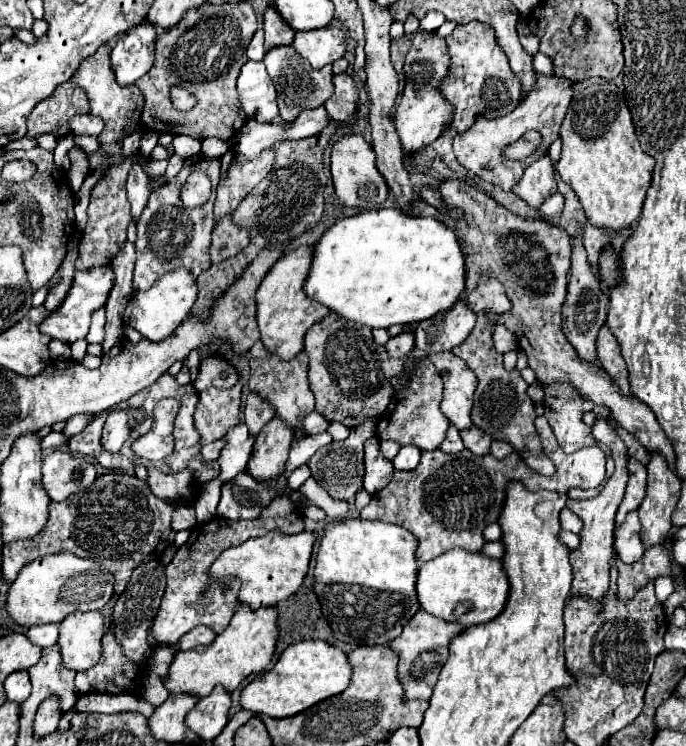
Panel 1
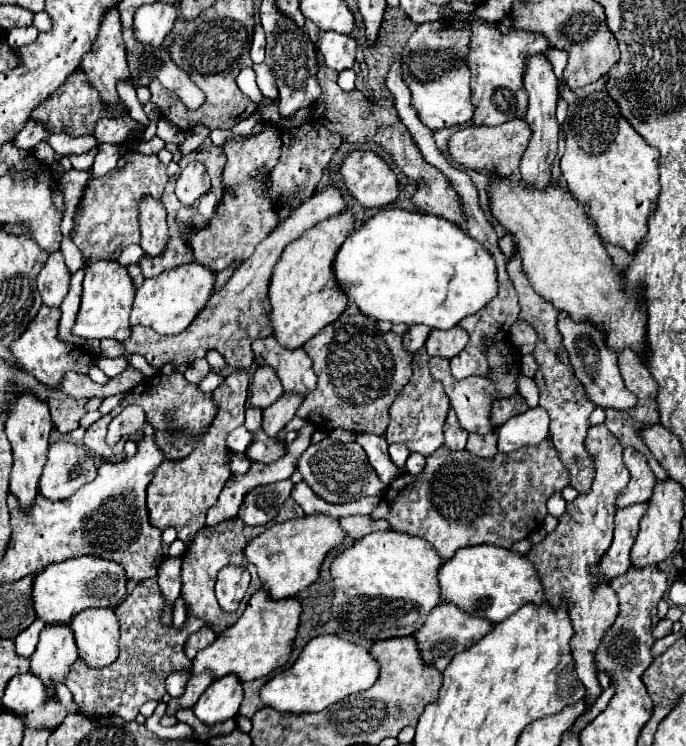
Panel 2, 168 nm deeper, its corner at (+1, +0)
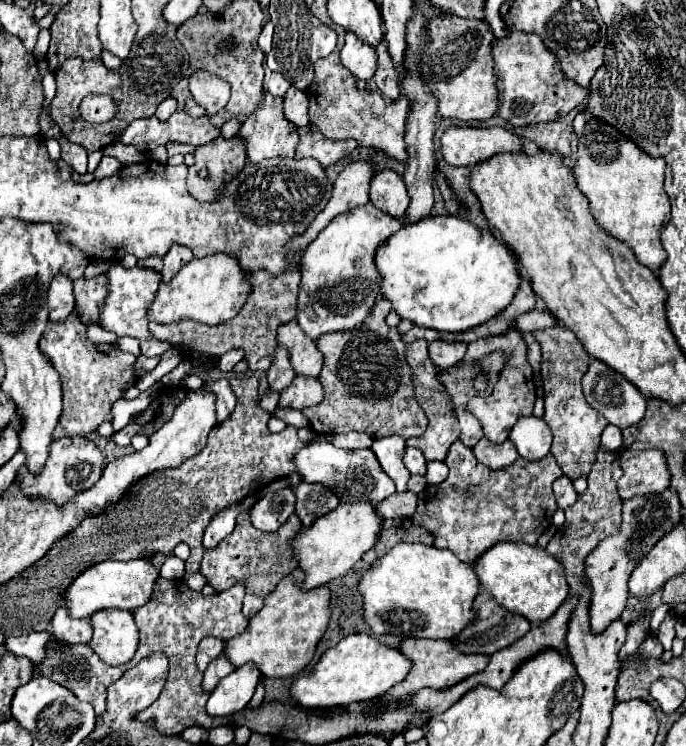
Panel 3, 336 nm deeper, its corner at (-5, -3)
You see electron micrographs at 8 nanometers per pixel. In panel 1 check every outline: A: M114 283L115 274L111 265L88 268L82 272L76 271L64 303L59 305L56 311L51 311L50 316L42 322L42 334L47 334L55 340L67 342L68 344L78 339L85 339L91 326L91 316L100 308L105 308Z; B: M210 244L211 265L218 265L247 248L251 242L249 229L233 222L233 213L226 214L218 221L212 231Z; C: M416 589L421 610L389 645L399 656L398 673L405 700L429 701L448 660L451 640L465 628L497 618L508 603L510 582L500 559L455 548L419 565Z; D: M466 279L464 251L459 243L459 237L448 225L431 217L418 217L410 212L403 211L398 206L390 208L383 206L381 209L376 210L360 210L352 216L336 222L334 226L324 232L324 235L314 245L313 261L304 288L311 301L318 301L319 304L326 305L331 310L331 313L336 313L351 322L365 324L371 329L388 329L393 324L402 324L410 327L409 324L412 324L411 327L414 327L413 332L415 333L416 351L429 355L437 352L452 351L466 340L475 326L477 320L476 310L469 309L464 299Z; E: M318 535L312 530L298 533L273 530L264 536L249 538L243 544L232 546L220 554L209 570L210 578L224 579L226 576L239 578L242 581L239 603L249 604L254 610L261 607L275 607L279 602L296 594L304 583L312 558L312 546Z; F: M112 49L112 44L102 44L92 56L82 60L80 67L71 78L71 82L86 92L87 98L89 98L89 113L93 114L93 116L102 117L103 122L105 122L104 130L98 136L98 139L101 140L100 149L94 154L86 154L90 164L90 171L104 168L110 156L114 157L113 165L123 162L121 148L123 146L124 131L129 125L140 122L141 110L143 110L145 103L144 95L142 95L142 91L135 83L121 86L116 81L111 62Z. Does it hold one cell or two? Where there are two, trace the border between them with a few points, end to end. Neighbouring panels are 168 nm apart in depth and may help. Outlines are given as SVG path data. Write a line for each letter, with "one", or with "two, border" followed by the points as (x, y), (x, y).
A: one
B: one
C: two, border (421, 610), (424, 609), (438, 617), (455, 623), (461, 623), (465, 627)
D: two, border (463, 298), (440, 315), (423, 319), (413, 326)
E: one
F: one

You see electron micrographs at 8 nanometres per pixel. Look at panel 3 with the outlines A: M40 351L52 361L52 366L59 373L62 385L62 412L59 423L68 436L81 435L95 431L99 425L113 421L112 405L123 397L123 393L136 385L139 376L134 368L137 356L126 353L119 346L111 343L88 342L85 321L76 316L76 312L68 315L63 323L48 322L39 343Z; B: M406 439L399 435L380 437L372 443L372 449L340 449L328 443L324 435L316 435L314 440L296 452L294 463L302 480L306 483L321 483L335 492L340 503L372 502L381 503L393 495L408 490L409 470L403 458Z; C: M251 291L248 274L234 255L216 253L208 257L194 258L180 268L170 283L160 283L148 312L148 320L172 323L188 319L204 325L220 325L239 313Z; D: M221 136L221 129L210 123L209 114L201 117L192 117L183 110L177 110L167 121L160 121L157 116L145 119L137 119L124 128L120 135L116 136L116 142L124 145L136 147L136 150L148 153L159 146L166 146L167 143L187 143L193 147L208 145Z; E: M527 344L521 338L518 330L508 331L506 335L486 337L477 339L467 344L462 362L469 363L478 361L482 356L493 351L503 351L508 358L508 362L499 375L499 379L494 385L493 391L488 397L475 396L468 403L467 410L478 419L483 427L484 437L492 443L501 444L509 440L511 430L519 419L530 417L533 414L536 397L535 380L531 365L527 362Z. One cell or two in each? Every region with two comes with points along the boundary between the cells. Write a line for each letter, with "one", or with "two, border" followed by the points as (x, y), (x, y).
A: one
B: two, border (372, 449), (382, 470), (394, 482), (396, 492)
C: one
D: one
E: one

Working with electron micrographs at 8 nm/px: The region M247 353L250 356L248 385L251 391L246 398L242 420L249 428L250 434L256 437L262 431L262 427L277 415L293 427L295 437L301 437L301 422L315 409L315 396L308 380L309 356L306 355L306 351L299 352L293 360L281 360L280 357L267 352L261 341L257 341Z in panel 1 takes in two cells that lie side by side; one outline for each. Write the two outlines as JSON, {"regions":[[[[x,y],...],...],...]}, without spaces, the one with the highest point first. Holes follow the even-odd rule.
{"regions":[[[[257,341],[247,353],[250,356],[250,390],[258,392],[264,400],[272,403],[275,415],[293,427],[295,437],[301,437],[301,422],[315,409],[315,396],[308,380],[309,356],[306,351],[299,352],[293,360],[281,360],[280,357],[267,352],[261,341]]],[[[250,391],[247,397],[242,420],[249,428],[250,434],[256,437],[262,431],[262,427],[275,416],[275,408],[272,403],[264,400],[258,392]]]]}

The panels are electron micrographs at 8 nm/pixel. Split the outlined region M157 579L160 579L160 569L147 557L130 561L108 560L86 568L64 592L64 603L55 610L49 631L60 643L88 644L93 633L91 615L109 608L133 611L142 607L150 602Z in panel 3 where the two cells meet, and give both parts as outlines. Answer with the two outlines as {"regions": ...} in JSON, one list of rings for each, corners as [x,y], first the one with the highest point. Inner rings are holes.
{"regions":[[[[147,557],[130,561],[103,561],[86,568],[72,580],[67,592],[64,592],[64,602],[72,618],[91,618],[95,612],[109,608],[133,611],[150,602],[157,579],[160,579],[160,569]]],[[[64,602],[55,610],[49,631],[60,643],[76,645],[88,644],[92,638],[92,621],[90,617],[72,618]]]]}

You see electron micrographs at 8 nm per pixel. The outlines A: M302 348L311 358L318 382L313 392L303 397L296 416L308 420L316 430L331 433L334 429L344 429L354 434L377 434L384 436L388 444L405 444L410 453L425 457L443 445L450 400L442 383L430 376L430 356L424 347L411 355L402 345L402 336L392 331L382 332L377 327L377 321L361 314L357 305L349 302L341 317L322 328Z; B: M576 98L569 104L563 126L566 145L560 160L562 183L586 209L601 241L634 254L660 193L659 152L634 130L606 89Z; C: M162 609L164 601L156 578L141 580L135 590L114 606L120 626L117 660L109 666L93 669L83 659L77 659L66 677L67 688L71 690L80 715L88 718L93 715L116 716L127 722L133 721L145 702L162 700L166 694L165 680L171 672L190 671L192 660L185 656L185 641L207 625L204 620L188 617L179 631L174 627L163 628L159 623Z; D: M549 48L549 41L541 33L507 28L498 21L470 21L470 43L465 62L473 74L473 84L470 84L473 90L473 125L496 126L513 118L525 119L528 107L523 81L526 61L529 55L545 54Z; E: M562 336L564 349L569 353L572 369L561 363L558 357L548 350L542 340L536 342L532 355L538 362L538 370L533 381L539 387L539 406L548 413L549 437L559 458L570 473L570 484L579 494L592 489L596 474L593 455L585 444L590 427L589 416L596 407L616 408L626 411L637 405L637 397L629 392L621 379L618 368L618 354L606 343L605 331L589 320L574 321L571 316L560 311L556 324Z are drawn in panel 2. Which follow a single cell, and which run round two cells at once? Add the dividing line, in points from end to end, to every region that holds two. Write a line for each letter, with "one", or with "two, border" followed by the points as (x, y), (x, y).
A: two, border (412, 355), (410, 377), (400, 388), (388, 409), (389, 420), (384, 435)
B: one
C: one
D: one
E: two, border (572, 369), (573, 374), (584, 386), (586, 395), (596, 406)

